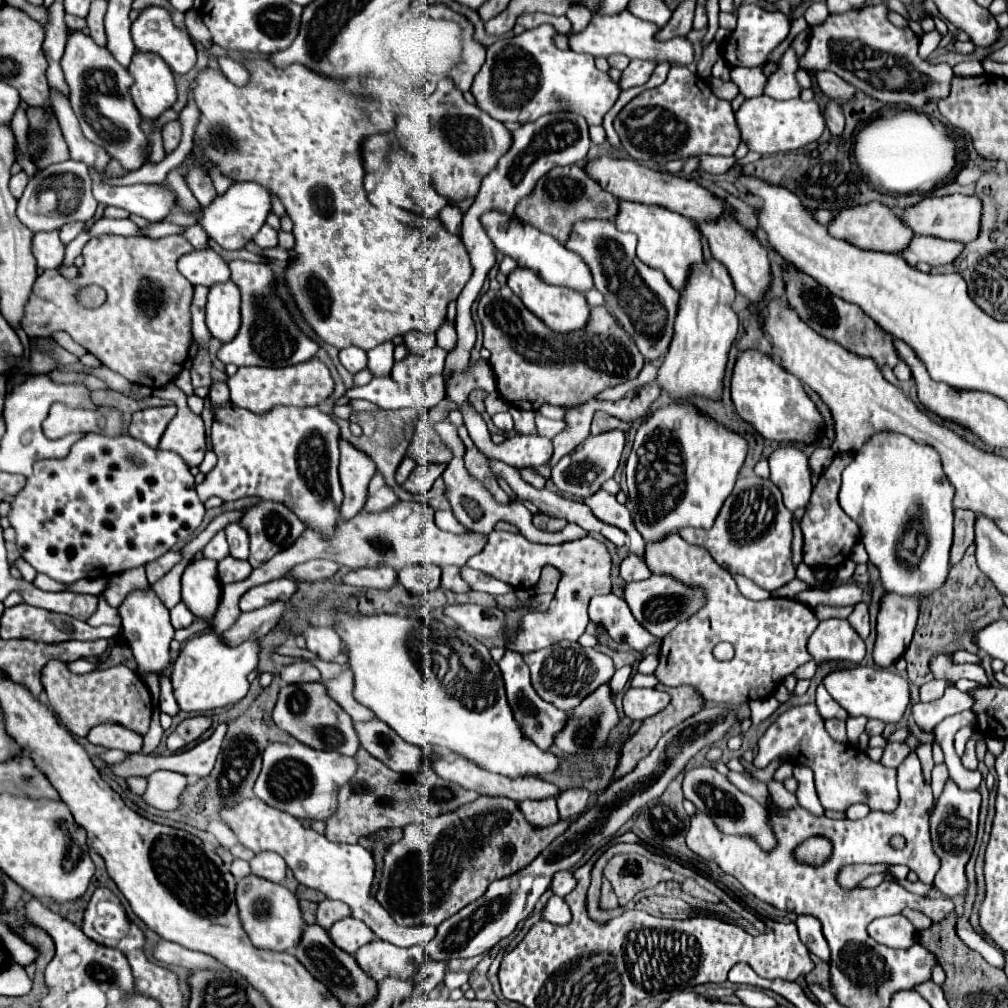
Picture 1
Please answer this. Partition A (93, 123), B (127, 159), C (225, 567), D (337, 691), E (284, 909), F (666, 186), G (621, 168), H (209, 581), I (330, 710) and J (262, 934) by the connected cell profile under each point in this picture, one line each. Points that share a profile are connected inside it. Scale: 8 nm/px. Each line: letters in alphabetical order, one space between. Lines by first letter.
A B
C
D
E J
F G
H
I

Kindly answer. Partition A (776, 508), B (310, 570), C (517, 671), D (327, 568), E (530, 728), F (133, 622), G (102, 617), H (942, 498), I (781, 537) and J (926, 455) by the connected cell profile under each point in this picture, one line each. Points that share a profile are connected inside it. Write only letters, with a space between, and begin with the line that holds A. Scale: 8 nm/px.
A I
B D
C E
F
G
H J

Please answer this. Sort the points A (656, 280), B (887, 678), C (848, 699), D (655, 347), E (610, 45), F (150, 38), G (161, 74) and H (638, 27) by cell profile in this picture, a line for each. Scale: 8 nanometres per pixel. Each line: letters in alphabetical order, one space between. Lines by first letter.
A D
B C
E H
F
G

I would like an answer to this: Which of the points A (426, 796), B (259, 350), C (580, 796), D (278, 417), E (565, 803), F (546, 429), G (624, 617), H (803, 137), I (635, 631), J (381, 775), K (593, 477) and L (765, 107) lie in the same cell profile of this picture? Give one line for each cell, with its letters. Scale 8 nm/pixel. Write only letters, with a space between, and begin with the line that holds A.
A J
B
C E
D
F
G I
H L
K

